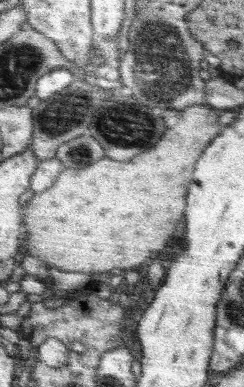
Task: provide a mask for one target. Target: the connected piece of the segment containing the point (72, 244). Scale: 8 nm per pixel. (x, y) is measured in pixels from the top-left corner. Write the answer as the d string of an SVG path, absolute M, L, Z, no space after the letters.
M196 105L180 112L180 118L170 126L160 142L130 162L114 162L104 156L84 170L63 168L56 184L46 192L31 193L24 207L24 224L28 234L28 254L38 256L46 264L68 272L109 272L113 268L136 268L166 248L176 224L184 216L184 198L192 180L192 170L203 150L219 136L218 112L208 105Z

